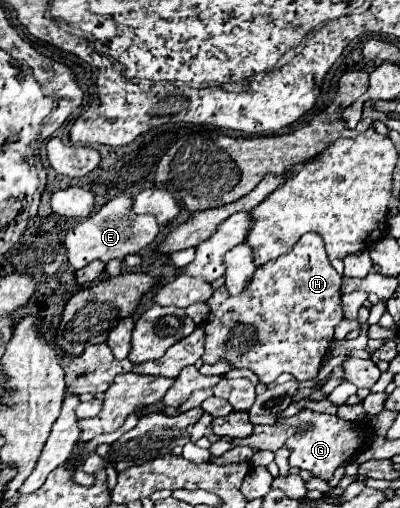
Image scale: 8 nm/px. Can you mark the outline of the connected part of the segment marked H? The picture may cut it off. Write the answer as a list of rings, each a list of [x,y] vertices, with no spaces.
[[[306,233],[288,255],[258,267],[252,281],[240,295],[230,295],[226,287],[214,291],[214,295],[208,299],[210,315],[204,323],[206,351],[202,361],[216,363],[218,359],[226,359],[236,369],[254,371],[266,385],[274,383],[282,373],[290,373],[298,381],[314,379],[330,347],[330,341],[334,339],[334,327],[344,319],[340,305],[340,285],[342,277],[328,261],[322,237],[316,233]]]

